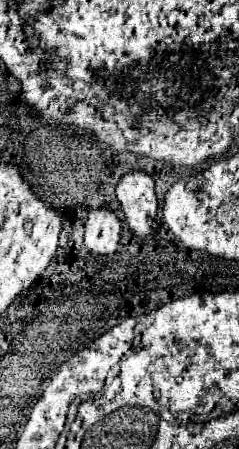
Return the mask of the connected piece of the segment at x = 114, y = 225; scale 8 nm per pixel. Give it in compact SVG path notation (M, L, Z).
M108 209L92 211L84 225L84 245L96 255L116 253L120 243L120 221Z

